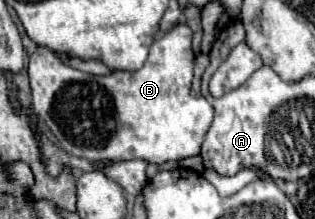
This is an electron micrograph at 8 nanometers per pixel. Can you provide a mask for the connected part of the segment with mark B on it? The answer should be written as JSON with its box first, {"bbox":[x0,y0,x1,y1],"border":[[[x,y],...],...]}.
{"bbox":[29,24,213,164],"border":[[[177,24],[175,28],[171,28],[169,32],[165,32],[165,36],[159,36],[153,40],[151,48],[149,48],[149,56],[143,64],[141,70],[137,72],[121,72],[121,70],[113,70],[111,74],[107,76],[93,76],[93,74],[85,74],[81,70],[73,70],[69,66],[65,66],[49,48],[43,48],[39,46],[33,54],[31,54],[31,60],[29,60],[29,82],[31,82],[31,96],[33,96],[33,110],[37,112],[39,120],[43,120],[45,128],[49,130],[51,138],[59,144],[61,150],[65,150],[67,154],[71,156],[79,156],[79,158],[89,158],[89,160],[109,160],[109,162],[117,162],[117,160],[133,160],[133,158],[139,158],[139,160],[145,160],[145,162],[153,162],[153,164],[163,164],[163,162],[169,162],[169,160],[185,160],[185,158],[193,158],[193,156],[199,156],[199,150],[201,150],[201,144],[203,144],[203,138],[213,122],[213,106],[203,98],[193,98],[189,94],[191,90],[191,78],[193,78],[193,64],[195,64],[195,54],[193,54],[193,48],[191,48],[191,36],[193,32],[185,26],[185,24]]]}

